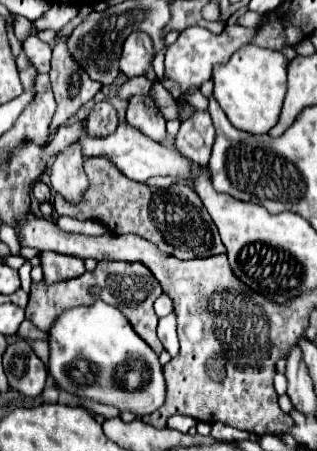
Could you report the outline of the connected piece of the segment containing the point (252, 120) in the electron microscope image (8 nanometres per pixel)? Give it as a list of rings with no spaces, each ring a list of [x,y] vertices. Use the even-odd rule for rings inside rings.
[[[245,44],[227,64],[213,68],[213,96],[235,128],[249,134],[267,134],[277,124],[287,90],[287,64],[289,60],[281,52]]]

